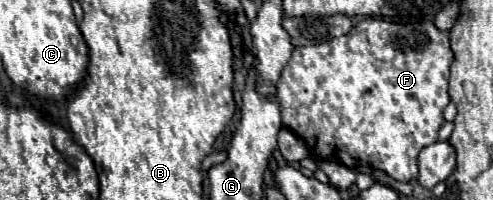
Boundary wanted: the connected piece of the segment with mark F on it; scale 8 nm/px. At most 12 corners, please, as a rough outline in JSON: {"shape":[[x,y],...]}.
{"shape":[[367,18],[293,48],[283,126],[319,160],[417,178],[449,32]]}

